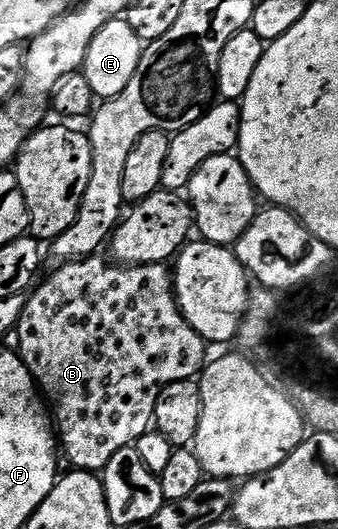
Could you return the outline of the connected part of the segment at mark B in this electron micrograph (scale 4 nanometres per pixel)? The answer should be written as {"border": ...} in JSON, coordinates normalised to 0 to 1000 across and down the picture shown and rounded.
{"border":[[[240,488],[163,507],[175,510],[139,527],[130,524],[77,558],[50,618],[50,667],[157,777],[195,871],[201,866],[219,887],[272,892],[302,892],[343,854],[396,843],[411,826],[450,811],[470,743],[515,722],[568,720],[618,677],[615,648],[536,590],[518,563],[518,527],[485,497],[379,503],[331,499],[308,488]]]}

